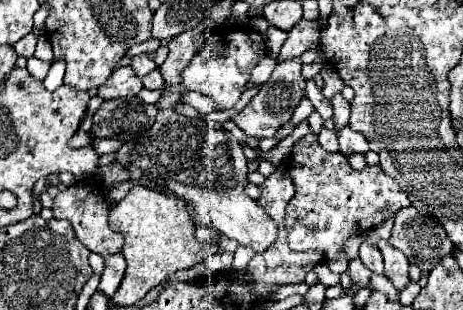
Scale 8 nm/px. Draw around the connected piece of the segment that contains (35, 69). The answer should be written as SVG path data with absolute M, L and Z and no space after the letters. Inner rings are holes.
M30 58L26 68L28 68L28 72L30 72L36 80L44 80L46 74L48 74L48 70L50 70L50 62L42 62L42 60L38 60L38 58Z

